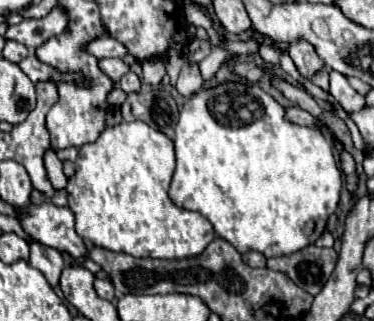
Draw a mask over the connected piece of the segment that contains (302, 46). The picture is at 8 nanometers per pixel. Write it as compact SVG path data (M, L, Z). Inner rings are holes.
M305 40L289 46L289 56L295 62L301 76L313 76L325 66L323 60L313 50L313 46L309 42L305 42Z

